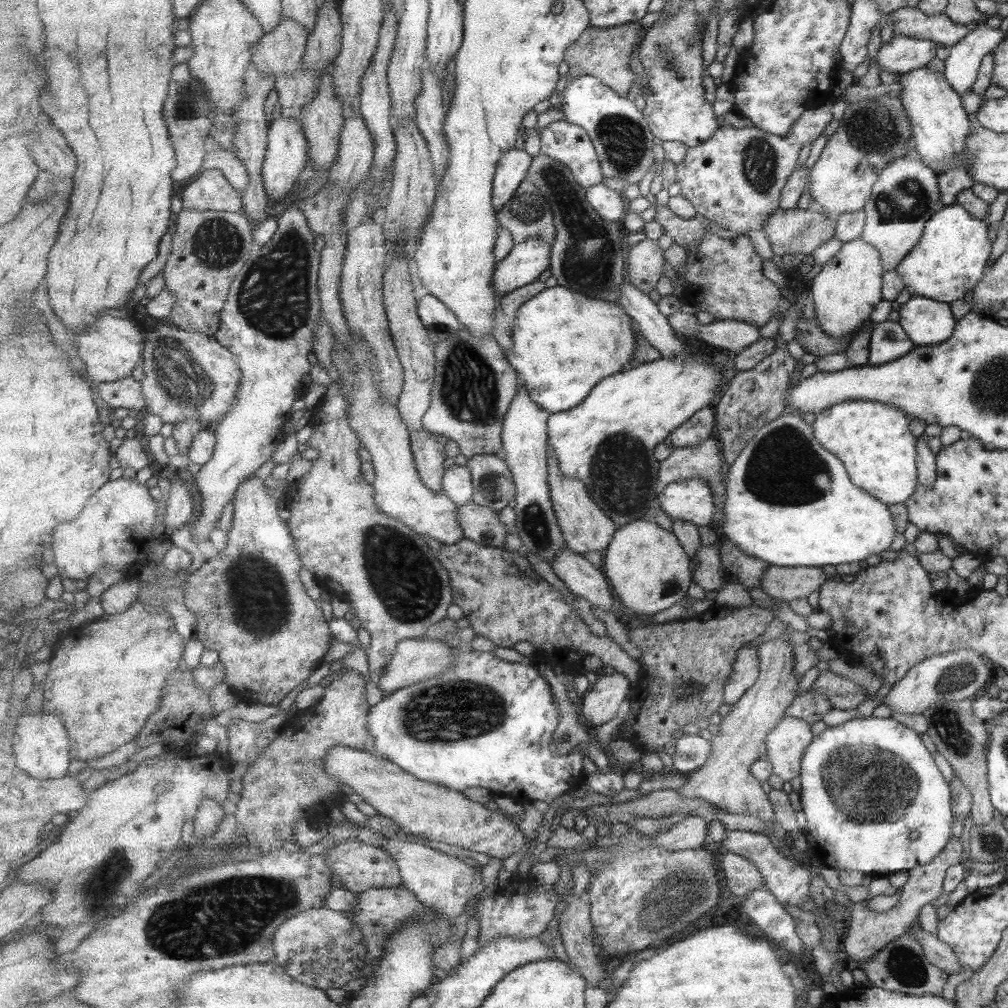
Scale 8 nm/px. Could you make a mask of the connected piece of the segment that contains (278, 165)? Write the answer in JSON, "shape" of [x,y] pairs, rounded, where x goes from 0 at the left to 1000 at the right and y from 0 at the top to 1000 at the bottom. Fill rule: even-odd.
{"shape":[[[276,113],[268,124],[266,148],[261,168],[263,188],[265,188],[270,200],[283,196],[287,192],[287,188],[293,185],[293,181],[295,182],[299,171],[305,167],[309,158],[307,151],[308,141],[303,130],[298,126],[297,117],[281,117]]]}

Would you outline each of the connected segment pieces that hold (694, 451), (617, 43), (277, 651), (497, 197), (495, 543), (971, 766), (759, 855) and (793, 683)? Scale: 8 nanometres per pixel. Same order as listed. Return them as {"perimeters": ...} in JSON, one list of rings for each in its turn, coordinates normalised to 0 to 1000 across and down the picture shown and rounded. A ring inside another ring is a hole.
{"perimeters":[[[[710,432],[691,442],[671,443],[662,456],[655,458],[656,480],[660,482],[684,474],[698,474],[710,495],[709,519],[714,519],[721,494],[715,470],[717,453],[718,442]]],[[[634,21],[604,28],[585,26],[572,42],[564,46],[562,52],[562,62],[565,64],[564,78],[587,74],[596,78],[600,84],[611,89],[616,95],[621,95],[632,75],[624,67],[626,54],[632,48],[634,52],[636,39],[640,38],[640,31],[641,28],[638,28]]],[[[250,472],[239,480],[231,498],[234,501],[233,515],[224,544],[188,569],[184,591],[184,600],[195,610],[193,633],[205,644],[217,647],[223,677],[233,685],[249,685],[250,690],[245,688],[243,692],[253,692],[255,698],[271,699],[281,696],[291,683],[295,683],[316,663],[330,639],[324,602],[313,599],[297,573],[301,563],[299,552],[286,518],[279,513],[275,498],[269,486],[261,481],[260,475]]],[[[519,146],[510,147],[497,156],[490,181],[490,203],[495,210],[524,177],[530,155]]],[[[471,498],[454,504],[459,531],[477,542],[499,544],[503,536],[503,523],[497,519],[496,509]]],[[[955,693],[945,694],[928,694],[928,697],[921,703],[918,703],[915,709],[920,715],[921,721],[918,726],[920,734],[924,736],[925,741],[930,747],[935,748],[938,754],[947,768],[952,770],[958,783],[962,784],[964,792],[964,817],[966,819],[975,819],[985,813],[985,800],[981,795],[980,778],[978,775],[978,752],[977,736],[978,726],[976,720],[970,711],[963,705],[964,694]]],[[[737,823],[721,824],[715,838],[722,845],[738,849],[751,859],[760,874],[759,879],[771,890],[771,895],[776,898],[793,899],[794,895],[804,892],[804,864],[796,858],[795,854],[777,849],[772,840],[760,828]]],[[[777,632],[763,634],[753,640],[753,655],[755,667],[751,679],[727,699],[715,715],[715,725],[705,733],[708,740],[706,751],[694,763],[683,769],[679,780],[671,785],[678,793],[691,793],[723,807],[749,810],[765,822],[770,813],[767,798],[761,786],[755,782],[755,775],[744,764],[748,756],[760,752],[761,729],[777,712],[777,705],[789,691],[793,673],[786,669],[790,660],[787,646]]]]}

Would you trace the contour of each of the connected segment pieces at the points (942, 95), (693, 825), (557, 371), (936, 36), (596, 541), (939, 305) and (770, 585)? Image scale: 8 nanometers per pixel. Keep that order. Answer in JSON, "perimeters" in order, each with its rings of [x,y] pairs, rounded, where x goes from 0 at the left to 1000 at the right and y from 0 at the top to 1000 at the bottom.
{"perimeters":[[[[920,65],[894,72],[889,86],[888,94],[894,98],[894,108],[904,123],[904,136],[908,141],[905,155],[926,169],[926,173],[936,173],[950,156],[957,134],[963,127],[952,103],[953,95],[941,86],[934,71],[924,71]]],[[[692,808],[684,810],[666,819],[663,824],[655,825],[649,837],[662,843],[689,844],[701,840],[701,815]]],[[[553,282],[550,285],[542,286],[537,292],[530,294],[527,298],[524,298],[519,304],[517,304],[515,307],[515,313],[509,323],[509,345],[503,346],[502,349],[505,359],[516,369],[516,373],[518,373],[520,377],[520,383],[522,383],[522,386],[525,388],[527,395],[542,408],[555,410],[574,403],[584,391],[587,390],[588,385],[590,385],[596,377],[607,371],[616,369],[618,363],[629,356],[629,352],[633,346],[633,331],[631,330],[630,322],[630,318],[621,312],[621,307],[615,305],[610,299],[586,296],[584,293],[576,292],[574,289],[569,289],[564,285]]],[[[908,7],[887,10],[878,15],[875,24],[879,21],[886,21],[886,36],[923,41],[933,47],[949,45],[949,42],[959,37],[971,23],[975,23],[965,21],[953,25],[946,23],[937,13],[919,15]]],[[[547,442],[544,443],[544,461],[548,499],[563,542],[576,551],[588,547],[600,548],[613,528],[610,518],[600,510],[597,502],[589,497],[583,482],[576,475],[564,474],[561,470],[551,445]]],[[[906,293],[890,309],[891,320],[911,344],[939,338],[948,325],[940,301]]],[[[765,561],[759,572],[757,572],[756,586],[768,595],[774,594],[779,598],[790,594],[801,594],[803,589],[813,586],[821,573],[818,573],[817,567],[813,563],[807,563],[773,563]]]]}

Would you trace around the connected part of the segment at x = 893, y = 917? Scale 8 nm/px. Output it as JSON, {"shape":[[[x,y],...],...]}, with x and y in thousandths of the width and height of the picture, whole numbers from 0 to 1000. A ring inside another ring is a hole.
{"shape":[[[943,830],[937,842],[932,847],[929,847],[921,858],[909,859],[908,862],[902,863],[902,872],[894,880],[892,891],[888,893],[888,899],[881,904],[875,906],[865,905],[859,900],[857,894],[844,895],[840,900],[843,913],[840,928],[836,931],[835,942],[840,945],[846,956],[850,956],[852,959],[863,952],[865,948],[869,948],[873,942],[877,941],[877,938],[882,938],[890,930],[894,930],[898,925],[901,925],[905,915],[910,913],[915,899],[937,887],[936,882],[934,882],[934,875],[936,875],[938,863],[941,859],[945,859],[945,857],[955,855],[956,849],[953,831]]]}

